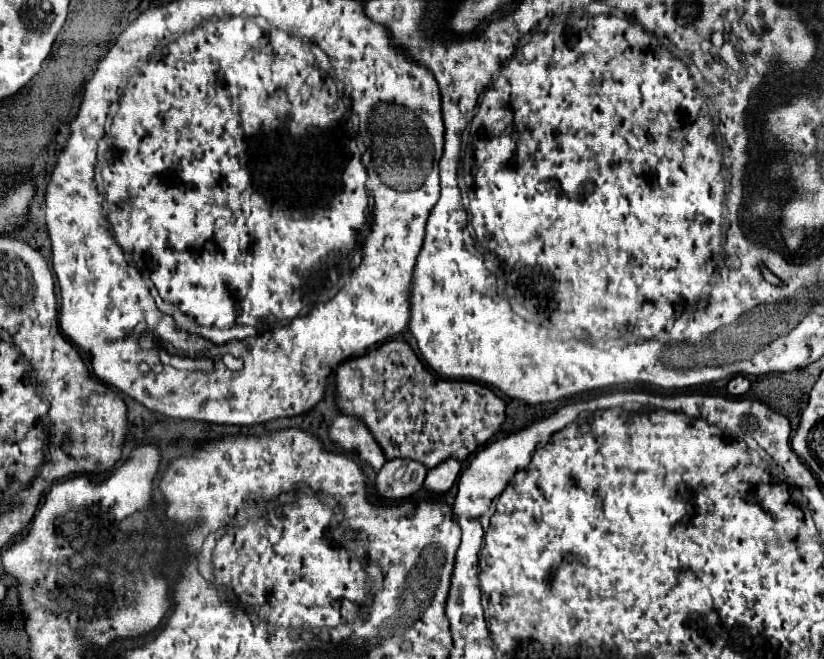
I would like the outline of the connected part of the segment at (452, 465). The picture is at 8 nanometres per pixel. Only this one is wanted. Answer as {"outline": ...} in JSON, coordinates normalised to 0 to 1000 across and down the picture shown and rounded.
{"outline":[[[541,698],[539,704],[534,704],[534,710],[524,710],[519,716],[515,728],[515,741],[522,750],[541,750],[553,731],[558,713],[561,713],[561,704],[556,698]]]}

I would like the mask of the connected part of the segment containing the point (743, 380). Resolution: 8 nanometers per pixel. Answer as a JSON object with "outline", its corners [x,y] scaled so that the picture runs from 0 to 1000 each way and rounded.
{"outline":[[[891,571],[881,589],[883,589],[883,598],[888,601],[903,601],[910,589],[910,577],[905,571]]]}

